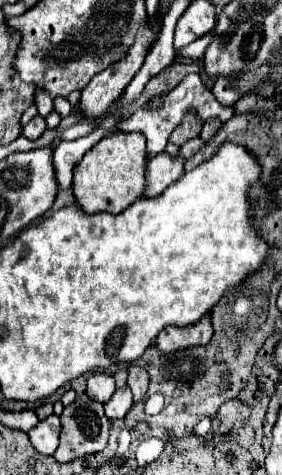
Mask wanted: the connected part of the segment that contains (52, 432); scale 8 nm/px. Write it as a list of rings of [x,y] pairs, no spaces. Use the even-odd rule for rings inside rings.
[[[50,415],[44,421],[40,421],[34,429],[28,431],[30,443],[34,445],[36,451],[40,451],[44,455],[52,455],[58,447],[58,441],[60,441],[60,429],[62,429],[60,417]]]

